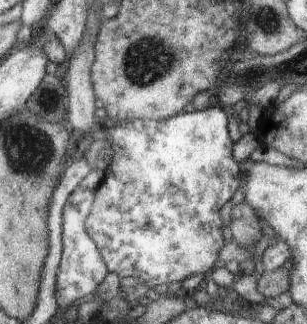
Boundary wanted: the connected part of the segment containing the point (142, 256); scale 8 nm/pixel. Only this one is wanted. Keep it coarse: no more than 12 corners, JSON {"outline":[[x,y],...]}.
{"outline":[[220,107],[107,129],[110,273],[208,275],[240,186]]}

